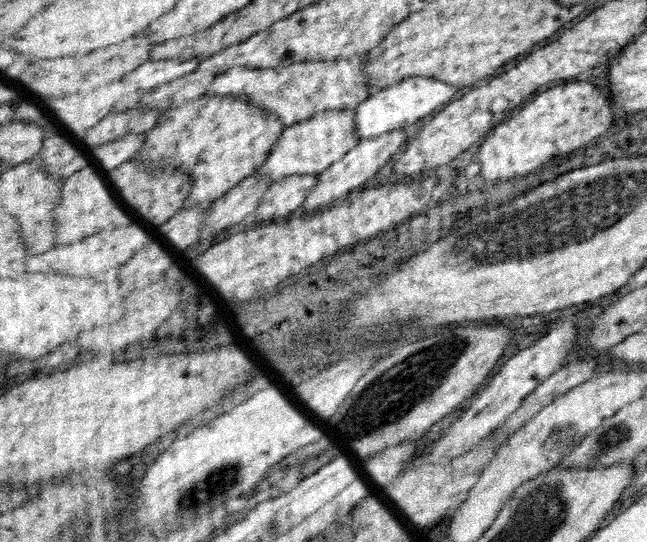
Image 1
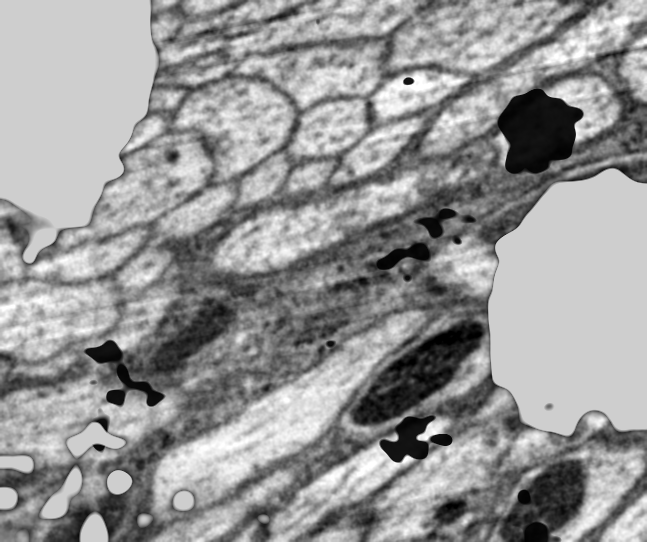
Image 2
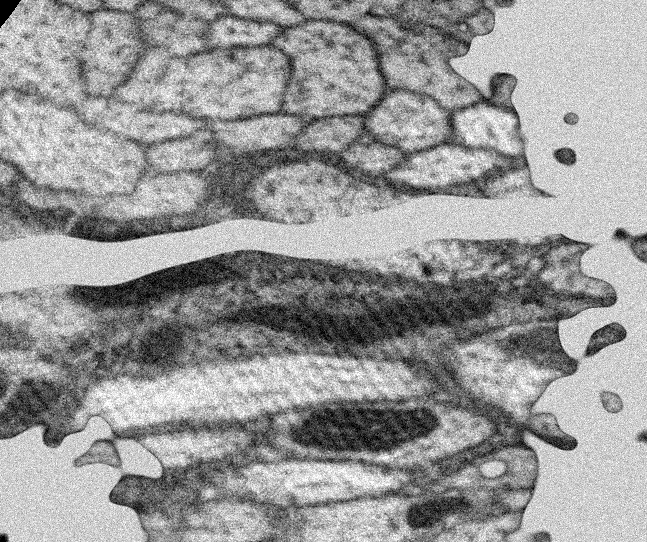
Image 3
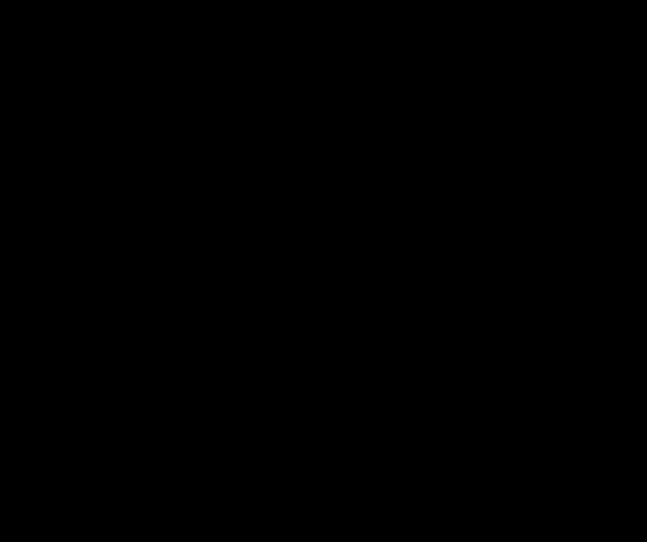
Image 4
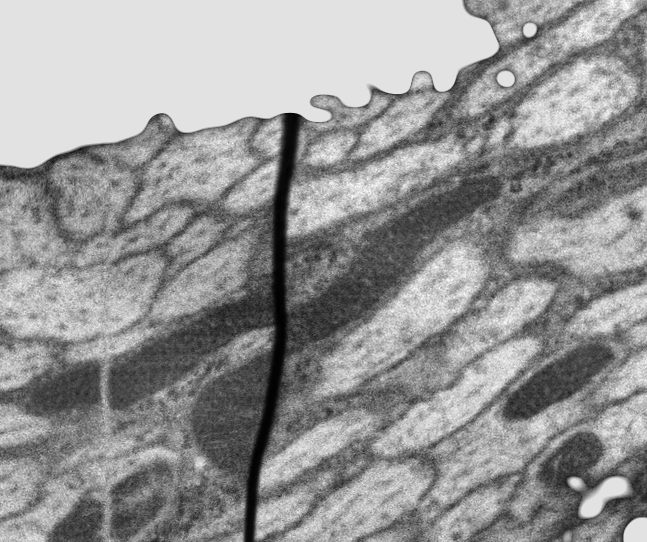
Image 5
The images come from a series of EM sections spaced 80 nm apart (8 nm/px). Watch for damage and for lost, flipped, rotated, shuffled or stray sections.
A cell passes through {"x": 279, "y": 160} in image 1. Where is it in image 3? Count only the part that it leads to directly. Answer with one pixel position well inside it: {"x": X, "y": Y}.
{"x": 413, "y": 123}

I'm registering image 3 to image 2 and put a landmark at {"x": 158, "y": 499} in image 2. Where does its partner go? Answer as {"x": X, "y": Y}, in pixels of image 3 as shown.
{"x": 70, "y": 412}

